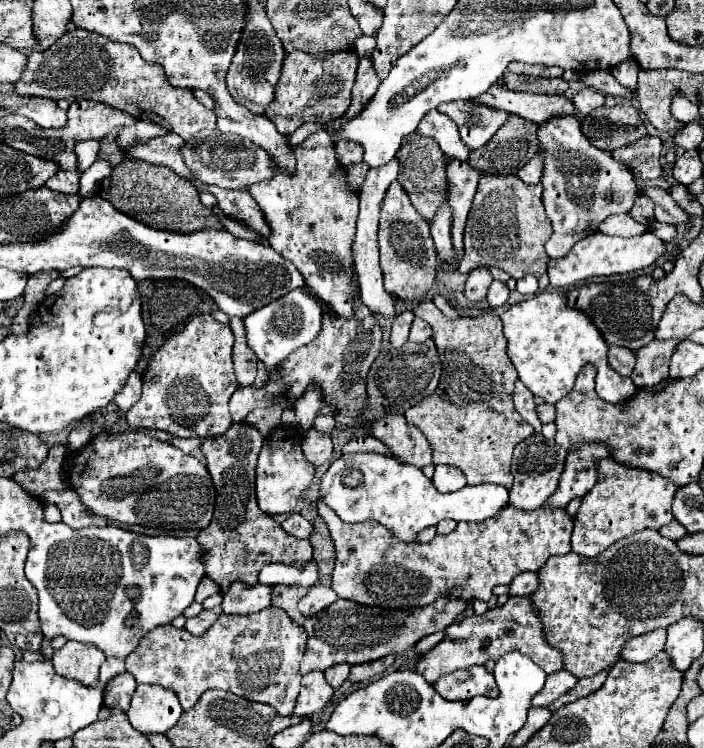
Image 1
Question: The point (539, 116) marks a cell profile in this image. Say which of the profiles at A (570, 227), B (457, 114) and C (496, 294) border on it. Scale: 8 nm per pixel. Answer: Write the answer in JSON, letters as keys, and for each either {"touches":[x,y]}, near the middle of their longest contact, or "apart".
{"A":{"touches":[555,116]},"B":{"touches":[490,107]},"C":"apart"}

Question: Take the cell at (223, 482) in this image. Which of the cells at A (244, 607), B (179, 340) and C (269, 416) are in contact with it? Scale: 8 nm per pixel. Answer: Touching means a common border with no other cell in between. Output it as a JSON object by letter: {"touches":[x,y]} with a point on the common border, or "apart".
{"A":{"touches":[242,582]},"B":{"touches":[223,433]},"C":{"touches":[255,428]}}

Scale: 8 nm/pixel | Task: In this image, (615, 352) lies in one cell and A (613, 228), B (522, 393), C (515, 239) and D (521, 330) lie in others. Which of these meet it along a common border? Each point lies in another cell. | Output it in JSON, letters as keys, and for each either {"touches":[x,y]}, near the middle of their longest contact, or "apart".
{"A":"apart","B":"apart","C":"apart","D":{"touches":[612,367]}}

